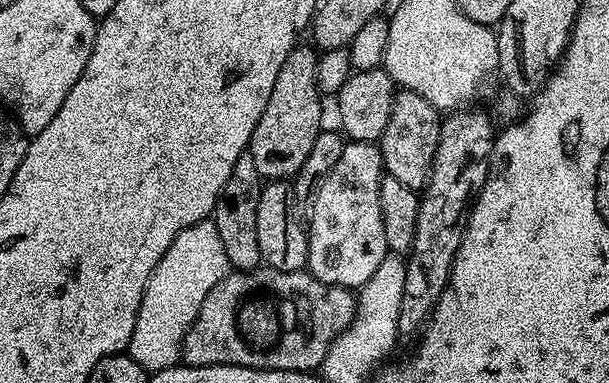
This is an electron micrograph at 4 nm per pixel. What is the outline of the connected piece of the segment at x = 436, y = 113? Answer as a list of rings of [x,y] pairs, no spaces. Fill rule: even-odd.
[[[401,90],[393,99],[391,120],[387,120],[387,128],[379,143],[384,173],[407,184],[407,188],[424,191],[431,176],[435,148],[439,148],[442,121],[442,111],[436,110],[427,100],[423,100],[423,96],[410,90]]]

